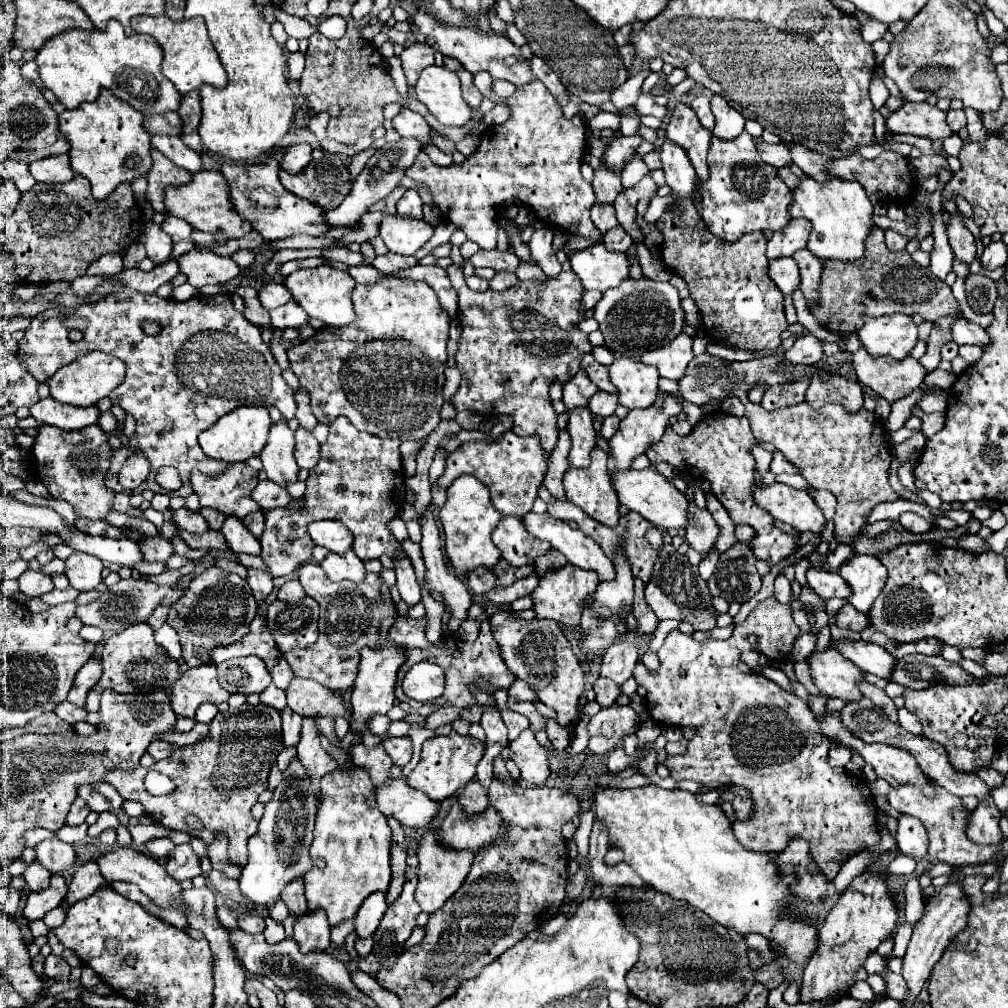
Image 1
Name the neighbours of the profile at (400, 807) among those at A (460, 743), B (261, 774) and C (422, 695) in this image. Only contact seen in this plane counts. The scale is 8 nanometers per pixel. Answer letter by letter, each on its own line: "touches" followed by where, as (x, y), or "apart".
A: touches (421, 792)
B: apart
C: apart

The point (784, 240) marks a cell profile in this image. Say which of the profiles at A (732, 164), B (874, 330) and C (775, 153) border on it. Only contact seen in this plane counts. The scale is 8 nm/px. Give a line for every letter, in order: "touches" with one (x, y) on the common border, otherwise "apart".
A: touches (784, 228)
B: apart
C: apart

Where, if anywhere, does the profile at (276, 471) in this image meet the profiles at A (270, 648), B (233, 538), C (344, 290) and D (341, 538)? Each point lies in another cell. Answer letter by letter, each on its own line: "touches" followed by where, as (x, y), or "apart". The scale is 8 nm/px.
A: apart
B: apart
C: apart
D: apart

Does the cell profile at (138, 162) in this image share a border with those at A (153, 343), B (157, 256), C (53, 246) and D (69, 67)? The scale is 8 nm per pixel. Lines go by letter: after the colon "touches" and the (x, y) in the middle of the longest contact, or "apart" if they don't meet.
A: apart
B: apart
C: touches (91, 189)
D: touches (114, 95)

